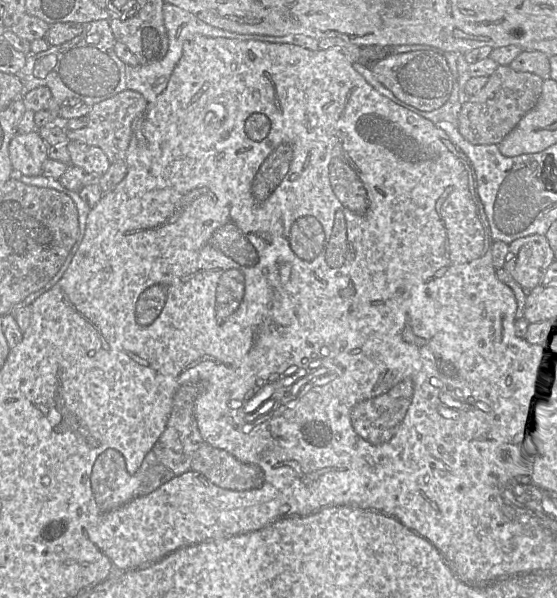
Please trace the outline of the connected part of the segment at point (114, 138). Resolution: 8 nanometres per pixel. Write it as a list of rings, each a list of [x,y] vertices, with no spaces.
[[[126,89],[109,99],[94,104],[88,114],[88,125],[81,129],[68,130],[68,140],[101,148],[111,164],[126,161],[126,153],[132,137],[132,122],[143,114],[147,107],[148,102],[142,94]]]

